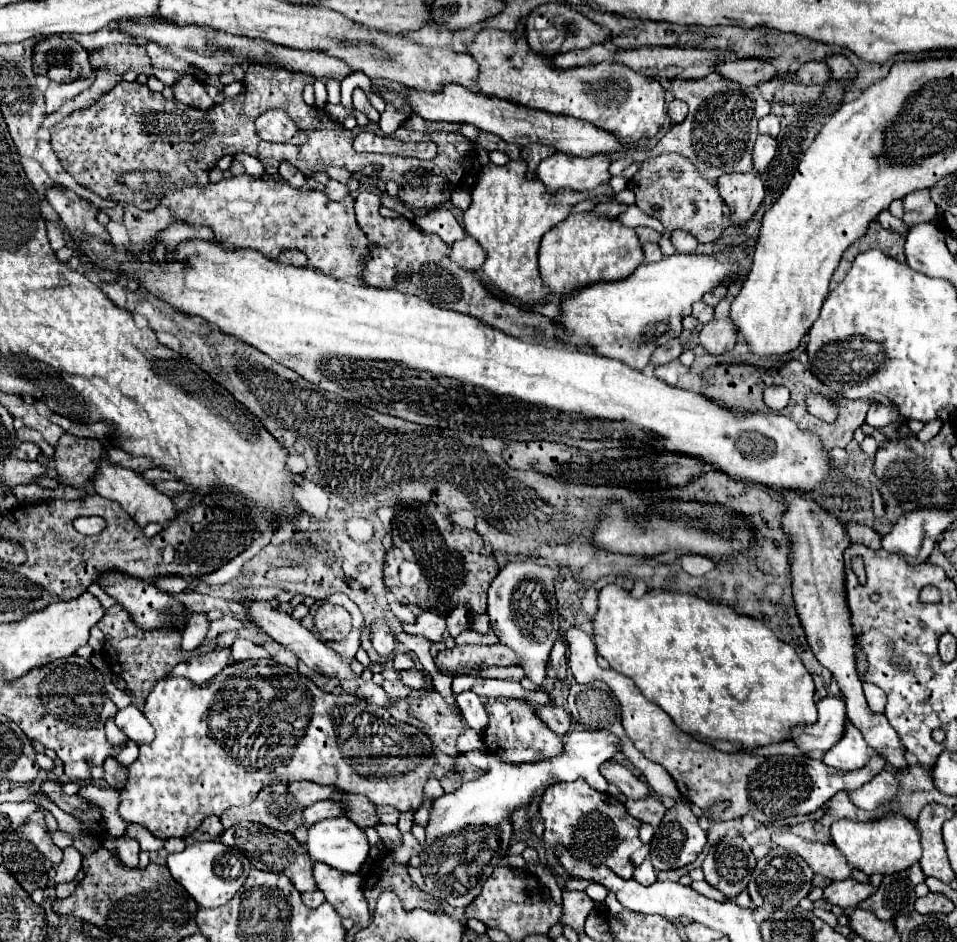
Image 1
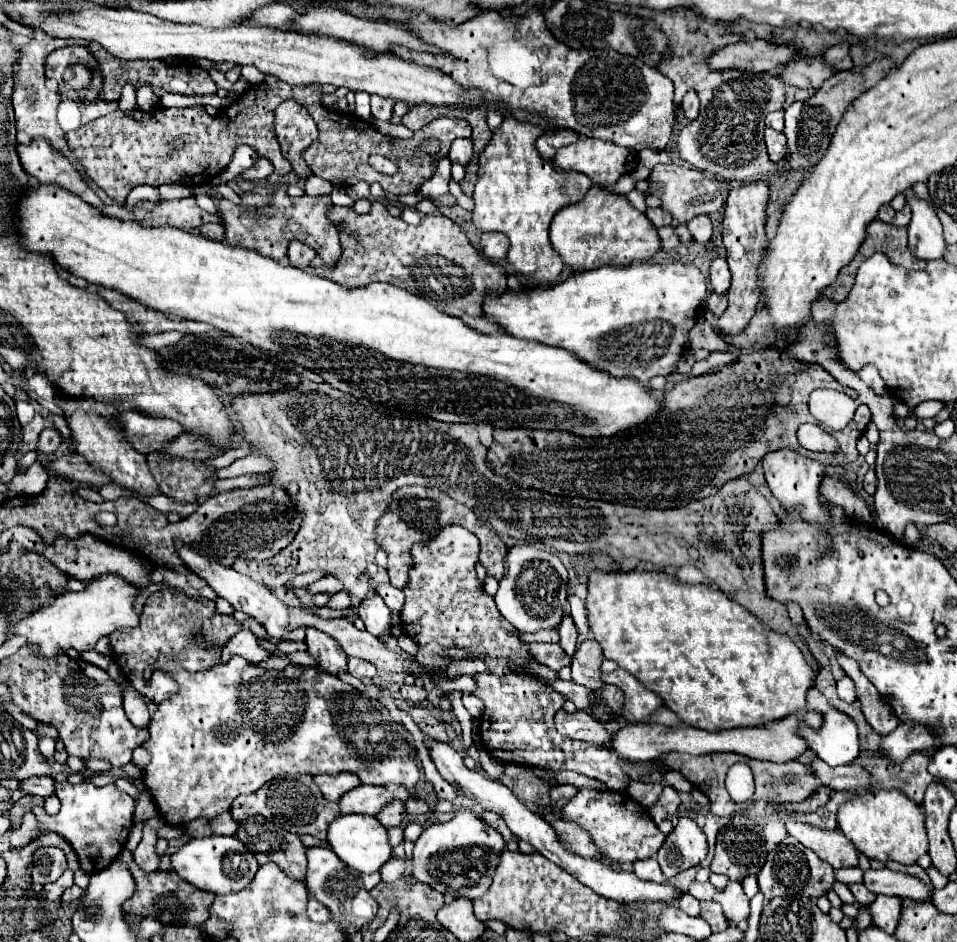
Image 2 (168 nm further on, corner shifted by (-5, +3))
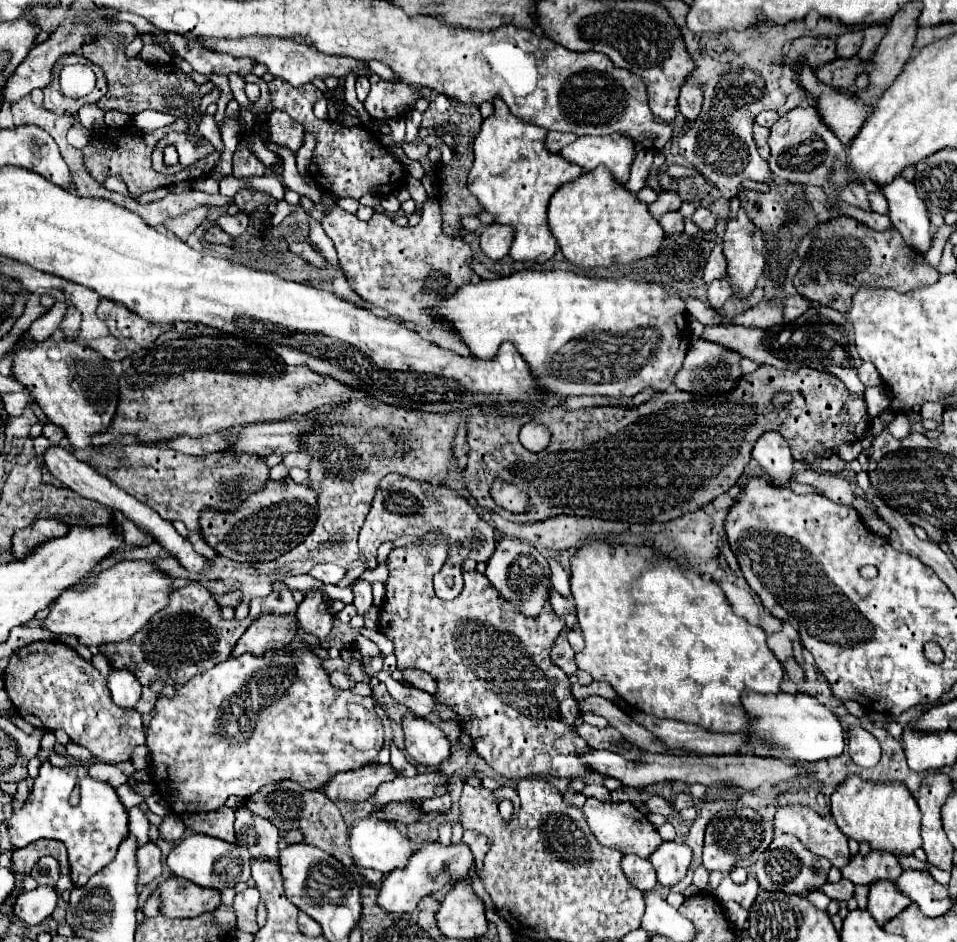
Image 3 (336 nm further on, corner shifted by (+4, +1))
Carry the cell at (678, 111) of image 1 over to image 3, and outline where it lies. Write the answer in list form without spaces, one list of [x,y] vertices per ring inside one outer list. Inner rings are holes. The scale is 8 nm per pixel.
[[[686,82],[684,88],[680,90],[680,96],[678,96],[678,110],[682,112],[682,116],[686,120],[694,120],[700,112],[700,106],[702,106],[702,92],[698,88],[696,82]]]

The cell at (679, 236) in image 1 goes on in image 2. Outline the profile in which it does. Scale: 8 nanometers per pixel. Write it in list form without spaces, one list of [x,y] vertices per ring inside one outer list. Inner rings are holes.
[[[705,214],[703,216],[695,216],[689,222],[689,230],[691,230],[691,234],[693,234],[693,238],[697,242],[707,242],[711,238],[711,228],[713,228],[713,224],[711,224],[709,216],[705,216]]]

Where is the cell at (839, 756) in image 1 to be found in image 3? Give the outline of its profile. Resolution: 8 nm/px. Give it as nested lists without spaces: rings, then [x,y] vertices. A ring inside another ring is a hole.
[[[744,692],[742,704],[746,712],[756,718],[748,728],[752,732],[752,746],[756,756],[774,756],[782,760],[816,762],[840,756],[844,750],[844,728],[840,718],[814,696],[808,694],[756,694]]]

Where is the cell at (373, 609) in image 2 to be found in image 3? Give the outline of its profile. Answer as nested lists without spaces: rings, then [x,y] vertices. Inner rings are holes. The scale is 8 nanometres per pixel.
[[[358,580],[356,584],[354,584],[354,606],[356,606],[356,610],[358,610],[358,616],[366,616],[368,614],[368,610],[372,608],[372,590],[370,590],[370,582],[366,582],[366,580]]]

